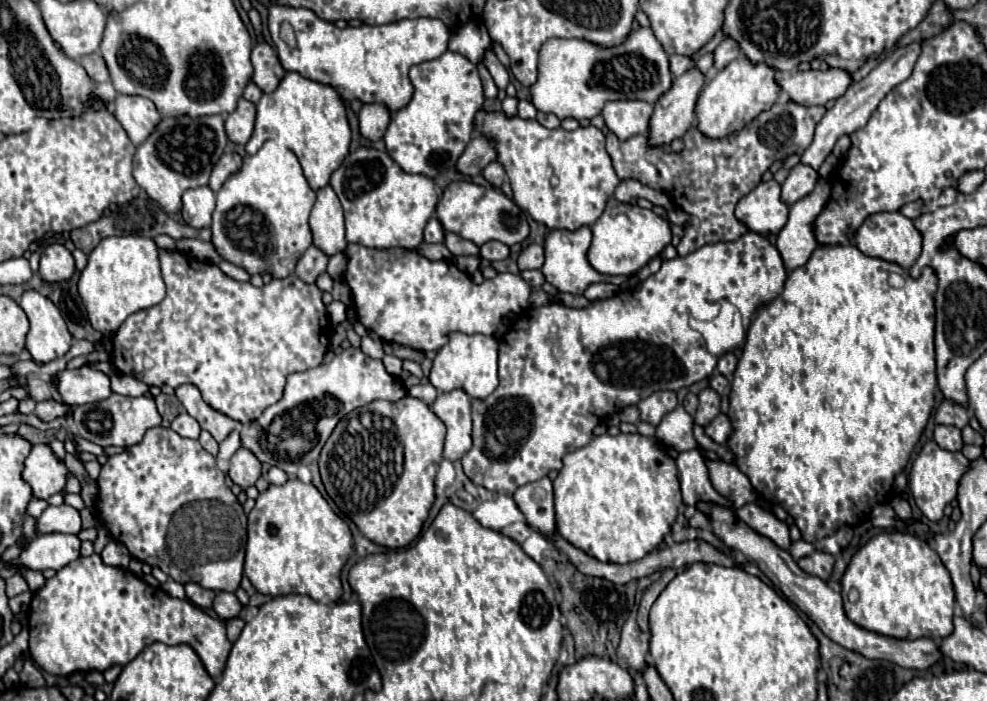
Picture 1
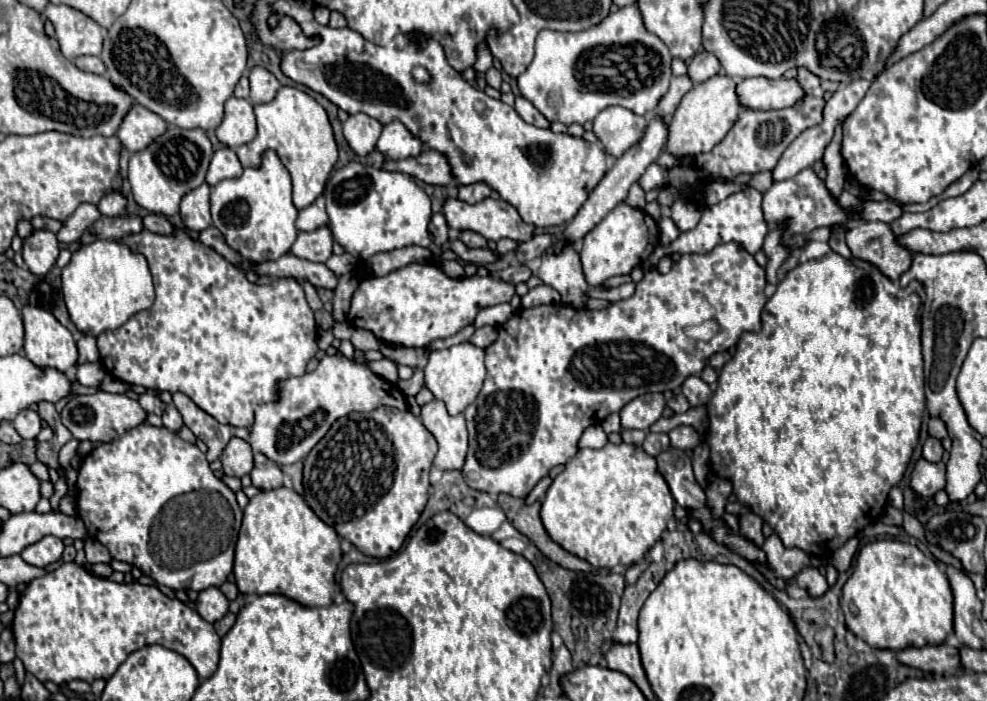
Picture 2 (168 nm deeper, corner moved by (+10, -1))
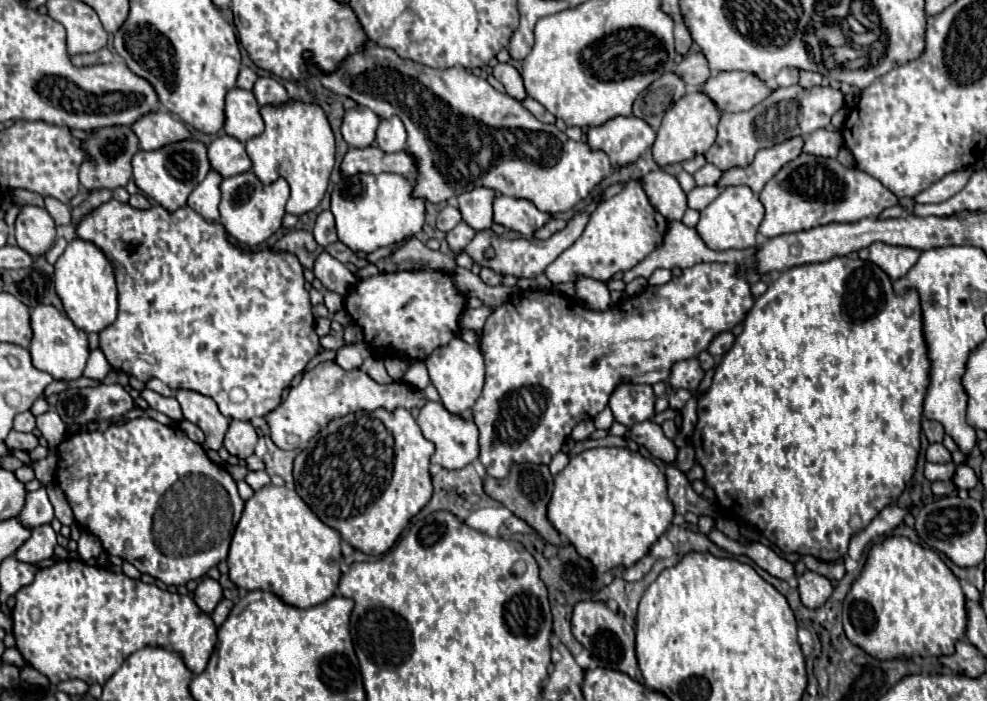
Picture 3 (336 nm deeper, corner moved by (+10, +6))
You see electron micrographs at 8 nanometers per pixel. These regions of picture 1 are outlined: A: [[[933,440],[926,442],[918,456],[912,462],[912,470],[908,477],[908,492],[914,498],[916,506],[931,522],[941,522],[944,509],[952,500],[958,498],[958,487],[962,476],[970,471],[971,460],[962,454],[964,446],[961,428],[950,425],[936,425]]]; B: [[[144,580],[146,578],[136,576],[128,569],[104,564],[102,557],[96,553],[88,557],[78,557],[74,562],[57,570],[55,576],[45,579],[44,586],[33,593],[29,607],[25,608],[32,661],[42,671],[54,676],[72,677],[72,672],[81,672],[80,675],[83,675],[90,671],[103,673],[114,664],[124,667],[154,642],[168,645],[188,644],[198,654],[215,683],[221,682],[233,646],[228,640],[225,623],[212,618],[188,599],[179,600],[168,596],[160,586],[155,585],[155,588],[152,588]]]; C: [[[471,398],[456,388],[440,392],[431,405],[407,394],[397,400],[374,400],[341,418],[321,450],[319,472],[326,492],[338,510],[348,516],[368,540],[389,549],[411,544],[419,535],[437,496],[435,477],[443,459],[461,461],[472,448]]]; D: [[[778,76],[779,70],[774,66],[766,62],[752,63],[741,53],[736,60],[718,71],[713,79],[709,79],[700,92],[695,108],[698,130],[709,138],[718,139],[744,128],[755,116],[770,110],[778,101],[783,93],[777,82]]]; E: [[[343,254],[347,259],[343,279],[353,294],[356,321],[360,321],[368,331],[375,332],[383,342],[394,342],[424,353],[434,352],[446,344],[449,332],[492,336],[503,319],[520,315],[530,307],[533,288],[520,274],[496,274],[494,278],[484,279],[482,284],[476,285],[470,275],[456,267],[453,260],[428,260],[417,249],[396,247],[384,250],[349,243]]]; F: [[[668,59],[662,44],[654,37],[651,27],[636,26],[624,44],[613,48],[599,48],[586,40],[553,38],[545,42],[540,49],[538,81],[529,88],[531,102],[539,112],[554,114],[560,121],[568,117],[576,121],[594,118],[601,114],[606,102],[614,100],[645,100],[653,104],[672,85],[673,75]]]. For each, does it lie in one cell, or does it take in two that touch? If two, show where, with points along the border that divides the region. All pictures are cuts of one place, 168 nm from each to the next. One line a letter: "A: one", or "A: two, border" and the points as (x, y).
A: two, border (933, 438), (941, 447), (960, 451)
B: one
C: two, border (431, 405), (431, 411), (445, 425), (446, 429), (442, 445), (443, 458)
D: one
E: one
F: one

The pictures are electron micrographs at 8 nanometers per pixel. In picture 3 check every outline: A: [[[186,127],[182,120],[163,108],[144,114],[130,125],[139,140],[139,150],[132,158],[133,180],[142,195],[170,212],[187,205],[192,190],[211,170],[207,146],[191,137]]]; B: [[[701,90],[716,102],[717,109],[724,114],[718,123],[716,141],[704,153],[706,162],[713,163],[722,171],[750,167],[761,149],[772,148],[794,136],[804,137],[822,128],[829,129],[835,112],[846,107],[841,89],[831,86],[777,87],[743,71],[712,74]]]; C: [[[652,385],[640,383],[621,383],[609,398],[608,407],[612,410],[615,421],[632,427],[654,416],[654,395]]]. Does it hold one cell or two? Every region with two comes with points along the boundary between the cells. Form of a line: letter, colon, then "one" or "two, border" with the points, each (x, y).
A: two, border (190, 138), (171, 141), (152, 150), (139, 149)
B: two, border (775, 86), (764, 99), (750, 109), (726, 112), (724, 114)
C: one

